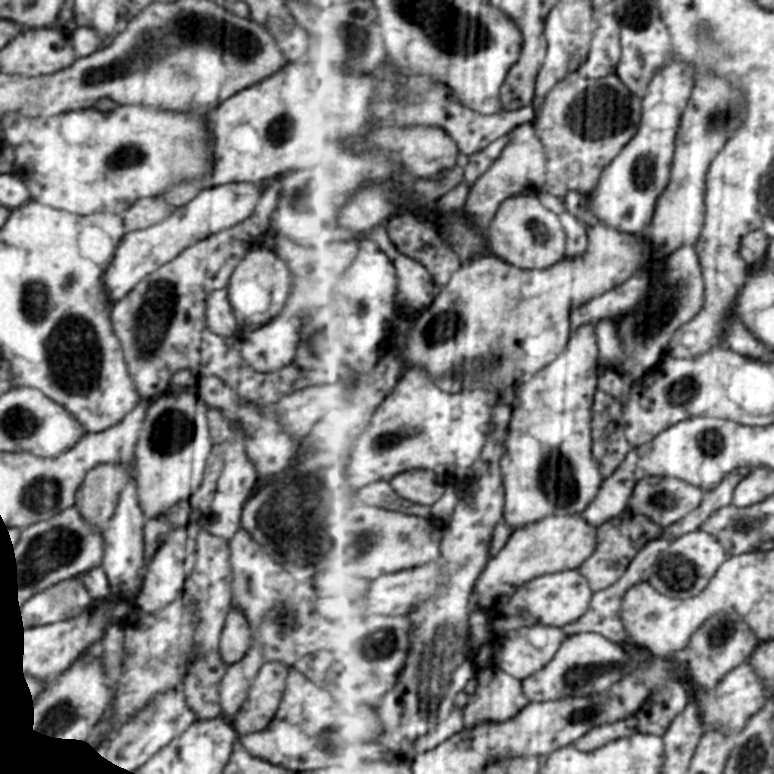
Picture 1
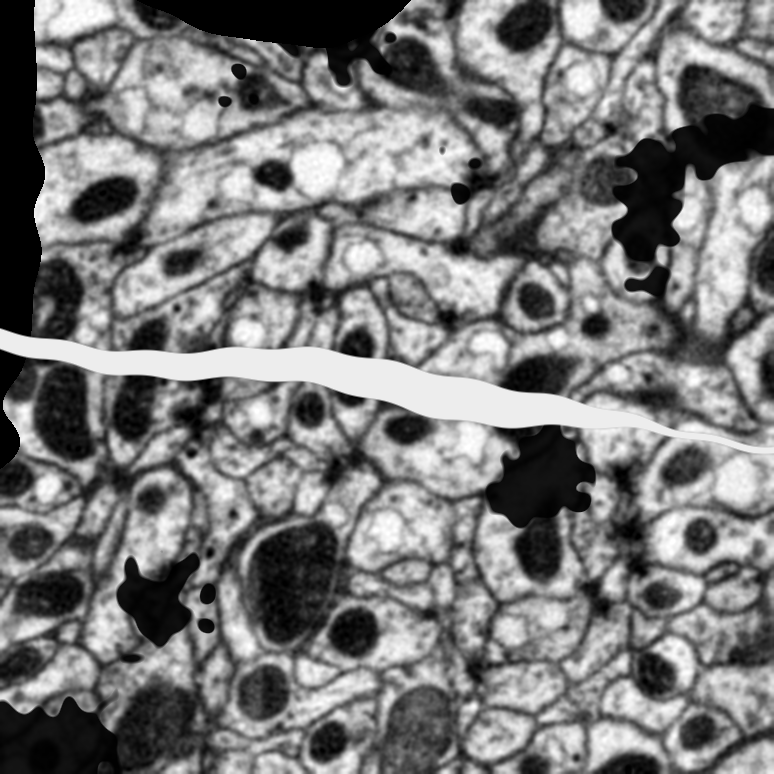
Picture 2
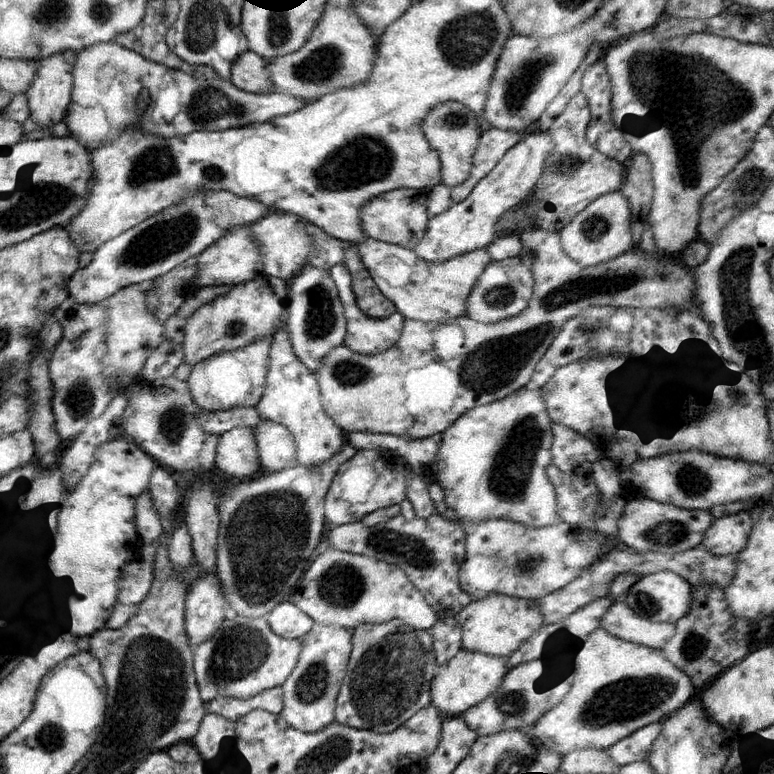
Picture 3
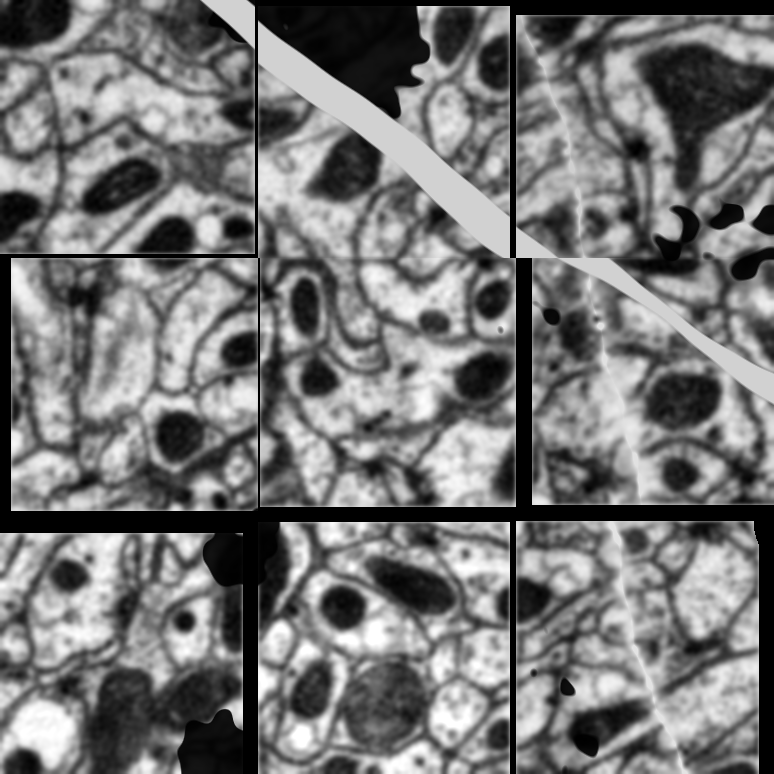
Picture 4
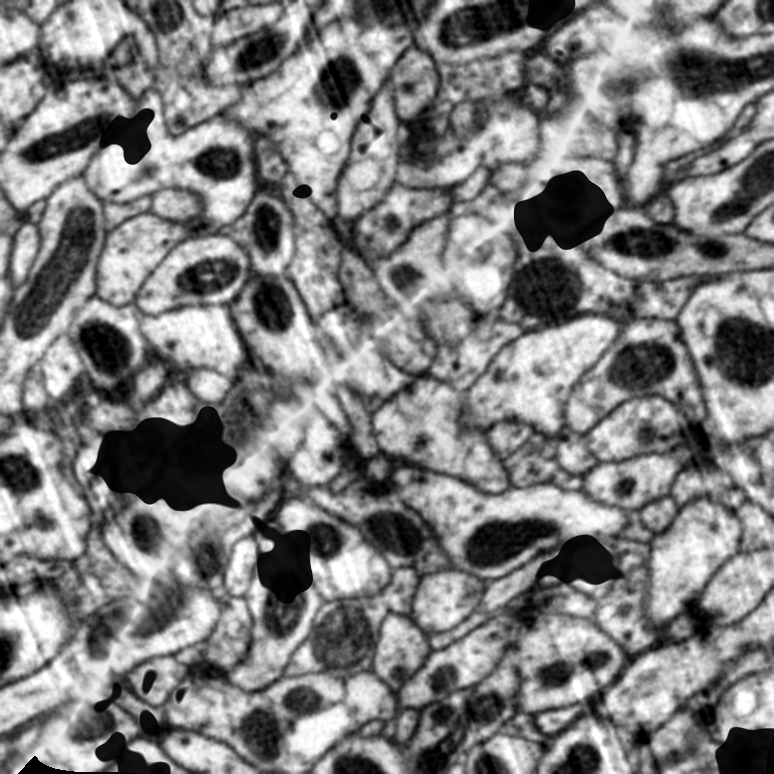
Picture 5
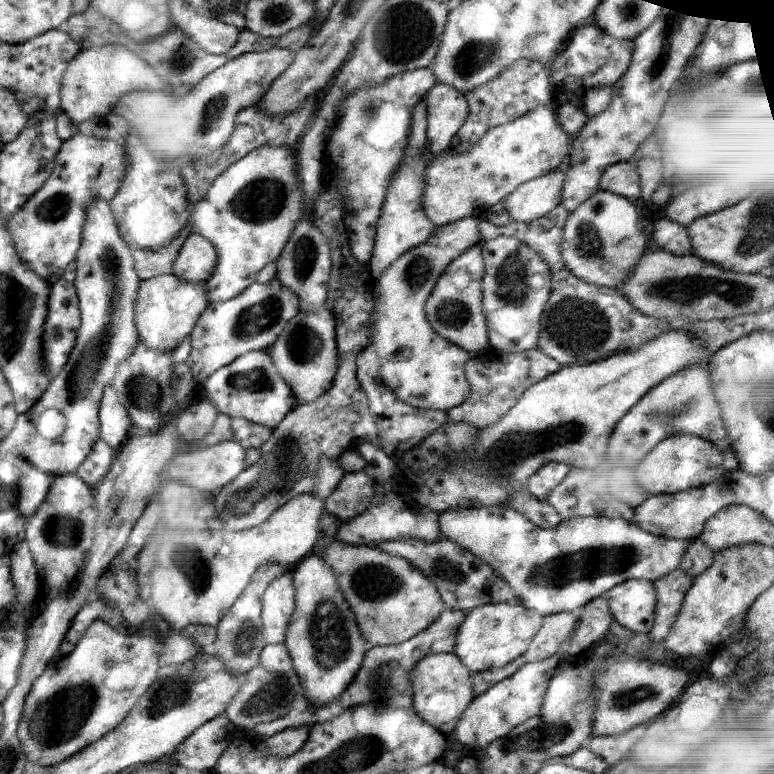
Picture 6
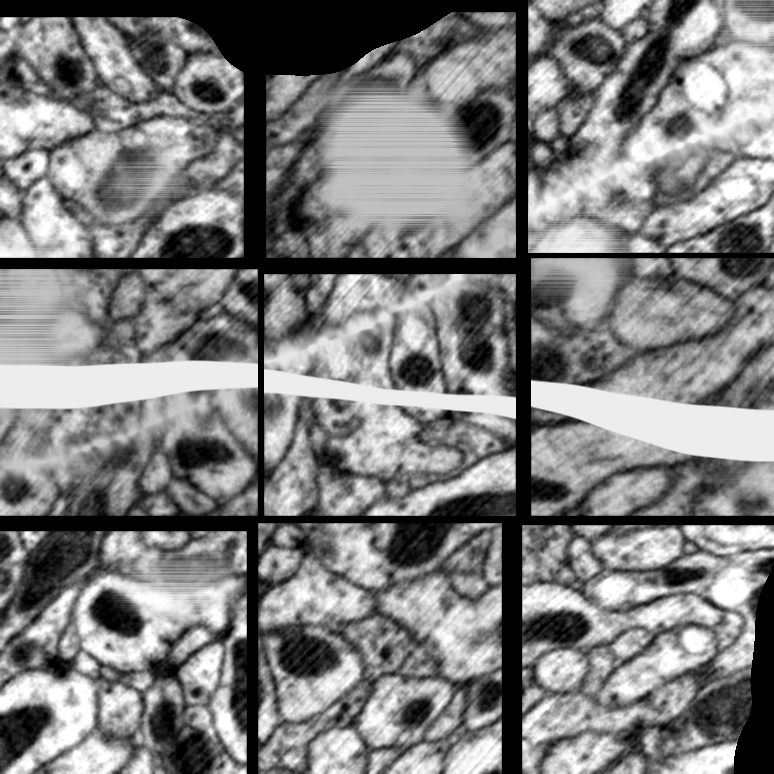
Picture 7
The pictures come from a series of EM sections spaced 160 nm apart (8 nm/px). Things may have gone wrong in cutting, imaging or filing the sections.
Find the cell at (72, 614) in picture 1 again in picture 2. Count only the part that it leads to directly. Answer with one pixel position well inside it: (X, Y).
(23, 661)

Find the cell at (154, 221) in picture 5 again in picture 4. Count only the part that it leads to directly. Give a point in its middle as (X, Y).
(200, 310)

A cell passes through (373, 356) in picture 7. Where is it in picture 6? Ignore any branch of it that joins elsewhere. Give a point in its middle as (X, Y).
(427, 370)

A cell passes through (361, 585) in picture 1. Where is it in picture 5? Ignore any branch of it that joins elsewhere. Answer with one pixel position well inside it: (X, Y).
(245, 558)

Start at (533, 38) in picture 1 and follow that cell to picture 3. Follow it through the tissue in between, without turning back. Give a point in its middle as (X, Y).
(311, 166)

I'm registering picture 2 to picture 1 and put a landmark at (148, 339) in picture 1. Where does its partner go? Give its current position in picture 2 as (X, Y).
(139, 398)

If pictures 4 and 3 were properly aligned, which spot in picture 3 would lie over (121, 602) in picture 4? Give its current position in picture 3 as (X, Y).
(132, 563)

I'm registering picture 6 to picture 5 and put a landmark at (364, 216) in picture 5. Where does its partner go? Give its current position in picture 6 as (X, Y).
(402, 252)

